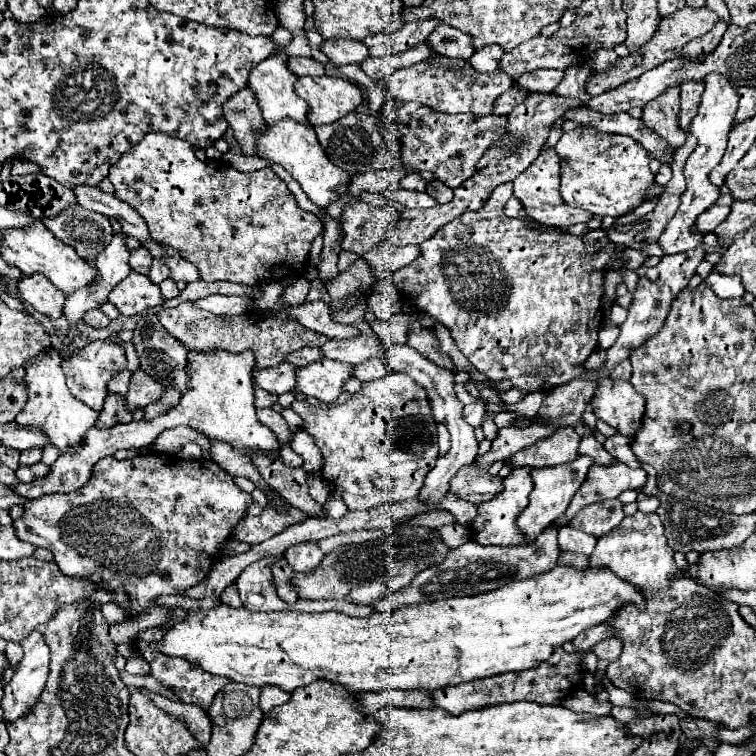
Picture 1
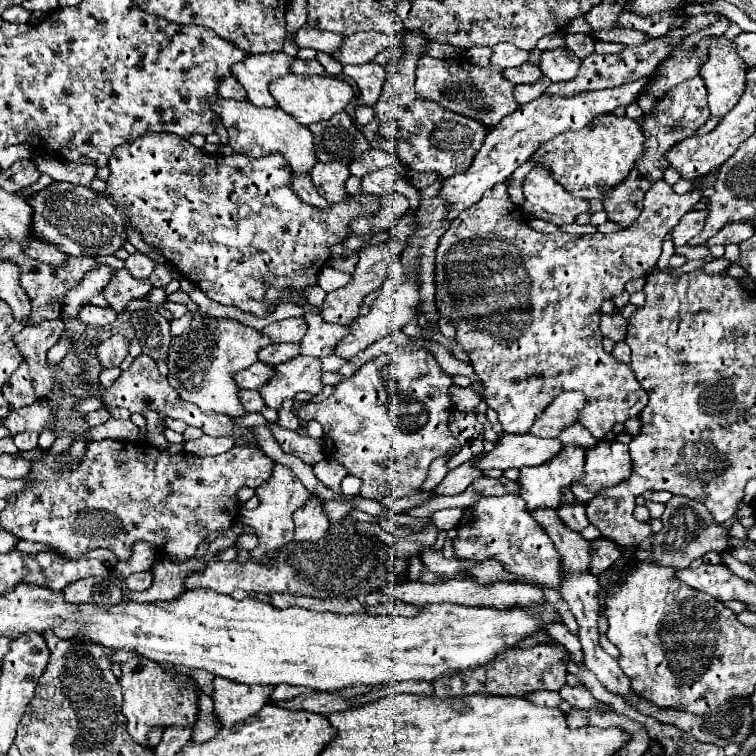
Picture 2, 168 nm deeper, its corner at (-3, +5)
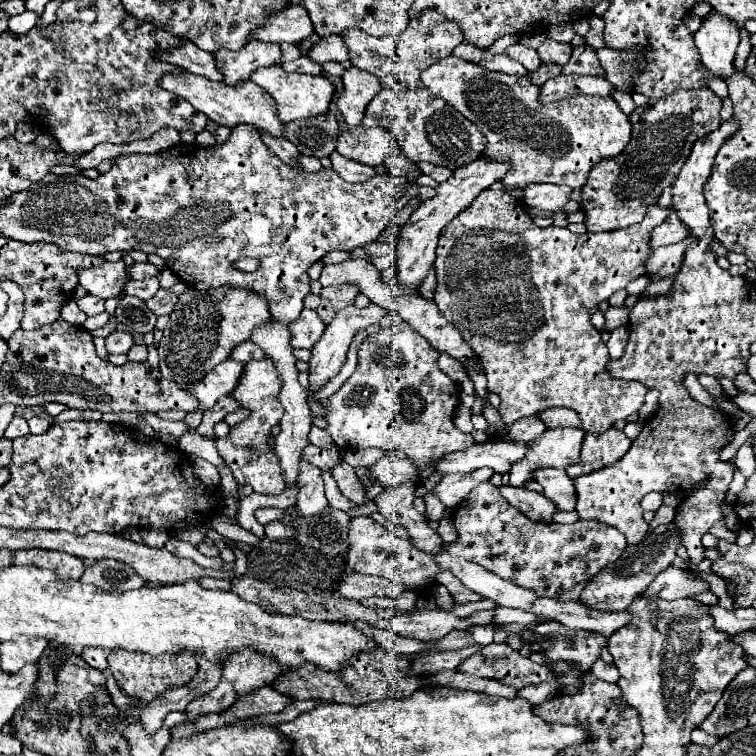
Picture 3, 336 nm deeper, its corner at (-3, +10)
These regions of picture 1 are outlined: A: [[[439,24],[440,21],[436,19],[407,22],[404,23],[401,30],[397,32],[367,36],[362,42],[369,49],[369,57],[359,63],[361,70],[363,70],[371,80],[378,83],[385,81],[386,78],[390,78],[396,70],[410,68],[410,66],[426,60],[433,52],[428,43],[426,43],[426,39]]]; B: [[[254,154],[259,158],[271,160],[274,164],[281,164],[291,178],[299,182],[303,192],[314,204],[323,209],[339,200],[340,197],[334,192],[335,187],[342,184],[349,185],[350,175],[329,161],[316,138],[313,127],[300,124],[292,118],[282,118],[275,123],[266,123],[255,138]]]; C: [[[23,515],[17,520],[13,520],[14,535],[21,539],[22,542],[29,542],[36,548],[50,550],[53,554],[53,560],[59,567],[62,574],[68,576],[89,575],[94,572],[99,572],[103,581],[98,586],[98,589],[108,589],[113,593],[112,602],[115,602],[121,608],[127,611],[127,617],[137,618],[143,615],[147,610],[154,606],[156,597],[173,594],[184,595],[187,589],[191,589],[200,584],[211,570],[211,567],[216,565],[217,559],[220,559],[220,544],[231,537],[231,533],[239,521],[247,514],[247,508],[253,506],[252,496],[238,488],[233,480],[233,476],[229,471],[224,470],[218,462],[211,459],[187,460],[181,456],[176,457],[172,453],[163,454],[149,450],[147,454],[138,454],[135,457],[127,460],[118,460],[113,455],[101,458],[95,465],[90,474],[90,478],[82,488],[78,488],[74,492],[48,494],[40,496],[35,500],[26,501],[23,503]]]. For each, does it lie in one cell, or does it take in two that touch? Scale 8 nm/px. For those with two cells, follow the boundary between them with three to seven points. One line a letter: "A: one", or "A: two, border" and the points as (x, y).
A: two, border (425, 42), (422, 41), (398, 53), (369, 57)
B: one
C: one

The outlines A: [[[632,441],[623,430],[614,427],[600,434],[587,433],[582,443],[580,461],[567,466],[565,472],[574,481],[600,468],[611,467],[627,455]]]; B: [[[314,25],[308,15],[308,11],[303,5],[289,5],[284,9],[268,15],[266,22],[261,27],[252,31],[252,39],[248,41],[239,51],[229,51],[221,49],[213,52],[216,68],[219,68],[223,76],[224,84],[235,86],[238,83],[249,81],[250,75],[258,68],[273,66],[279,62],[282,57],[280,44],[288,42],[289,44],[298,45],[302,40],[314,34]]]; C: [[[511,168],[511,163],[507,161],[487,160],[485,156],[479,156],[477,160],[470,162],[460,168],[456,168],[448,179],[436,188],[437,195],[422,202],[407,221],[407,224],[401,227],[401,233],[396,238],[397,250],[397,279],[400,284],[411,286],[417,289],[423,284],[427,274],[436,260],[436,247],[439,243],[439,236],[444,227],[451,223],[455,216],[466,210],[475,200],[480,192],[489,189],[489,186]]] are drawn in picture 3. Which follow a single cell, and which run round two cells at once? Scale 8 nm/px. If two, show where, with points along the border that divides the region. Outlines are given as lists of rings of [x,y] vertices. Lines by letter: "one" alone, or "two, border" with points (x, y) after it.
A: one
B: two, border (252, 39), (272, 41), (279, 45)
C: one

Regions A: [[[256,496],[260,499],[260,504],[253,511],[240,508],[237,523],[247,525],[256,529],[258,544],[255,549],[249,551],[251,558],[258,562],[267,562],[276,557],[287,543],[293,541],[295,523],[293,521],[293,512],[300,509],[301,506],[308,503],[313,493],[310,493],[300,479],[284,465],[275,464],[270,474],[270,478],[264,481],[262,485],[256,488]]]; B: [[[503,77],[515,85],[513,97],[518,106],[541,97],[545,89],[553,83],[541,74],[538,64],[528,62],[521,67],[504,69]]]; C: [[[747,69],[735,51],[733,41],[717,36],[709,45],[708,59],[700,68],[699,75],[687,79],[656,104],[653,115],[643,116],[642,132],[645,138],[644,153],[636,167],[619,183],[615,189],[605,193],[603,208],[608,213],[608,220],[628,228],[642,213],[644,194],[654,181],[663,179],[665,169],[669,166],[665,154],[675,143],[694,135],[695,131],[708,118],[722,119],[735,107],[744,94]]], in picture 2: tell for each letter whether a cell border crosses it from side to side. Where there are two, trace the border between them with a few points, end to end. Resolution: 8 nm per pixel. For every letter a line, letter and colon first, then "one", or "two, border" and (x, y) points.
A: one
B: two, border (543, 76), (532, 82), (518, 83), (515, 86)
C: two, border (699, 74), (705, 85), (706, 103), (711, 114)

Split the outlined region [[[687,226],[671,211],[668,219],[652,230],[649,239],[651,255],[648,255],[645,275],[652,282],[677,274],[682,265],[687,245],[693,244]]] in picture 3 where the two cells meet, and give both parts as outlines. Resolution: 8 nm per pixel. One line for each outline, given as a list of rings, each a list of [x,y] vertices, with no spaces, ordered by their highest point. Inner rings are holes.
[[[672,210],[668,219],[652,230],[648,246],[651,250],[657,250],[664,246],[676,244],[686,237],[689,237],[687,226],[678,218],[676,211]]]
[[[686,237],[676,244],[651,250],[645,267],[645,275],[648,276],[648,279],[652,282],[658,282],[677,274],[680,265],[682,265],[685,248],[687,245],[693,244],[693,241],[691,237]]]

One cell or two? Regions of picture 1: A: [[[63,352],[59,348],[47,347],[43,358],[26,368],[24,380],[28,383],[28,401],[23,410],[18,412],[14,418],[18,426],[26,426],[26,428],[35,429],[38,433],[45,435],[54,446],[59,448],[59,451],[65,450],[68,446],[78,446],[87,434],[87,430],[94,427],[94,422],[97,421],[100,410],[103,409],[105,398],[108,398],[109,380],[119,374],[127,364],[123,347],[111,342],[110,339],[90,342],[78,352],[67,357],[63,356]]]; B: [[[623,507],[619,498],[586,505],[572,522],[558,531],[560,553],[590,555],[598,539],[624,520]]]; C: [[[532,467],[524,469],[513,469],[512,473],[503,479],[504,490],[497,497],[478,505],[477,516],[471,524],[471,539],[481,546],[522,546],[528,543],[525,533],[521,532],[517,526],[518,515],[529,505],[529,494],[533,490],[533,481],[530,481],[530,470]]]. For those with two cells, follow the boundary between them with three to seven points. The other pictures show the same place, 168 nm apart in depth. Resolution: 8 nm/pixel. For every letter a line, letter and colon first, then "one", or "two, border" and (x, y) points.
A: two, border (64, 357), (61, 361), (61, 369), (65, 376), (66, 386), (76, 397), (99, 411)
B: two, border (567, 525), (584, 530), (598, 538)
C: one

